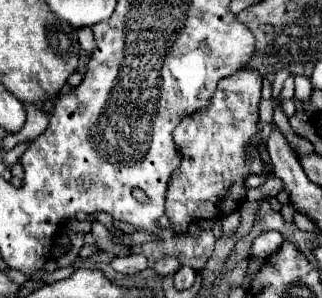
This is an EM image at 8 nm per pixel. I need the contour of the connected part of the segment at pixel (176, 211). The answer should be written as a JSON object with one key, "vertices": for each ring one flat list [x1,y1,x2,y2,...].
{"vertices":[[242,68,236,74,224,78,218,84,216,94,212,96,210,104,204,110,198,110,196,114,186,116,174,130,174,140,182,150,182,164,174,170,170,182,168,182,168,192,166,192,166,216,170,218,174,230,178,234,188,230,188,224,200,218,222,218,230,214,232,210,238,208,240,198,244,196,244,178,248,174,262,174,264,164,260,154,254,154,248,158,244,154,244,148,248,142,258,144,260,140,260,130,258,130,258,104,262,98,262,78,256,74,256,70]]}

